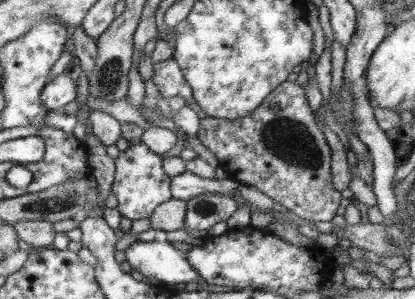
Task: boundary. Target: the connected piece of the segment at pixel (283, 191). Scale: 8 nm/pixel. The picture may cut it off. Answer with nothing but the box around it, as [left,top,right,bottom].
[151,58,340,223]

